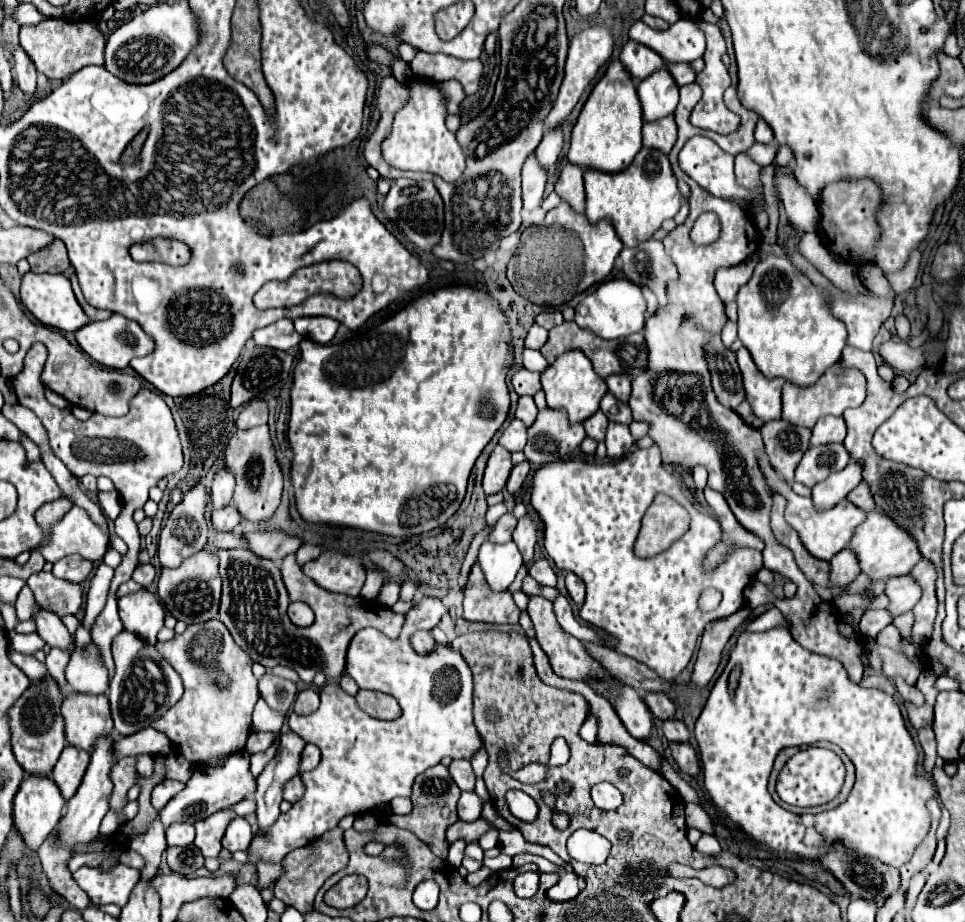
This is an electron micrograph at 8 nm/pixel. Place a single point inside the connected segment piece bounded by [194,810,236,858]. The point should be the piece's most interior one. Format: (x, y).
(208, 832)

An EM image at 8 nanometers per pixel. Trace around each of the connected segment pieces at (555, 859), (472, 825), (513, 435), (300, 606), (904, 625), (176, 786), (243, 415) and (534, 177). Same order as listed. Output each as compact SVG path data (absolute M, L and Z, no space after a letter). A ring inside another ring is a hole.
M513 828L510 831L500 830L498 845L501 852L512 857L517 854L527 852L542 856L560 867L567 868L568 866L565 861L563 861L550 848L527 842L517 828Z
M478 818L478 820L474 820L474 822L458 820L458 822L454 822L454 824L448 828L446 840L478 842L488 830L492 830L492 822L488 822L486 818Z
M512 420L510 426L502 432L498 444L504 446L508 452L524 450L524 446L526 446L526 426L520 420Z
M290 602L288 616L296 626L310 626L314 622L314 612L304 602Z
M906 612L906 614L900 614L900 616L894 618L894 626L898 626L898 630L904 638L910 638L912 624L914 624L914 614L912 612Z
M164 780L164 782L160 782L160 784L152 790L152 806L154 806L156 810L164 808L164 804L166 804L172 796L176 796L182 788L184 788L184 784L178 782L178 780Z
M252 400L242 408L242 412L240 412L235 424L238 426L238 430L248 430L248 428L254 428L254 426L266 424L266 420L268 420L266 402Z
M532 154L522 168L522 202L526 212L538 210L542 206L544 184L546 184L546 170L536 162Z

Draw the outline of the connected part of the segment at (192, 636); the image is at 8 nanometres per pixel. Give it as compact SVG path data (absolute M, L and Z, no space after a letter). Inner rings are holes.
M220 620L192 624L184 634L176 634L170 642L158 642L156 648L180 674L184 696L152 726L164 732L176 752L188 758L190 764L222 766L226 756L244 750L252 728L252 710L260 698L250 656L234 642Z

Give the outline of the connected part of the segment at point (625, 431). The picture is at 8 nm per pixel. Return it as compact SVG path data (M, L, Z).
M608 424L606 432L606 448L608 458L622 458L626 456L634 446L634 438L630 434L630 428L626 424Z

